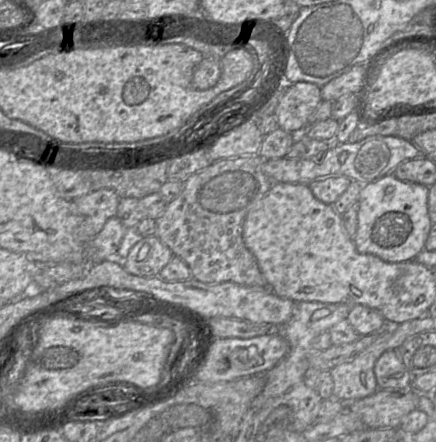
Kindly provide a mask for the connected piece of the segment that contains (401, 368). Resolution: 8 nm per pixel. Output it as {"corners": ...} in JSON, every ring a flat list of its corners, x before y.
{"corners":[[399,348,385,351,377,360,375,371,379,387,383,389,407,388,414,378,404,364]]}

